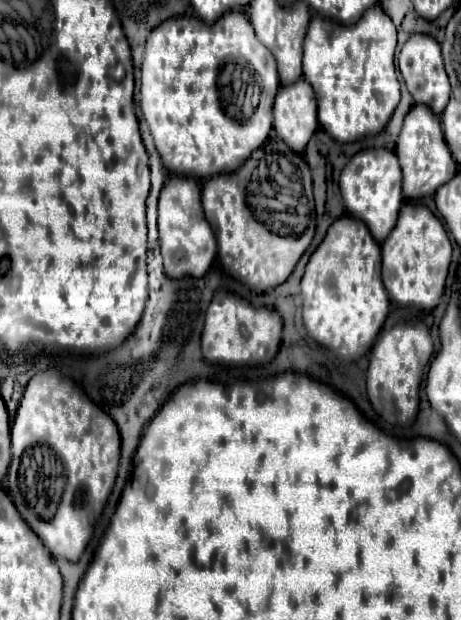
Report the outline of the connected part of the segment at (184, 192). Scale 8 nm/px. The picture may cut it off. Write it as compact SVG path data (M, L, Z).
M171 176L159 196L159 246L165 274L179 280L181 276L205 276L217 254L217 240L201 208L201 192L195 180Z

